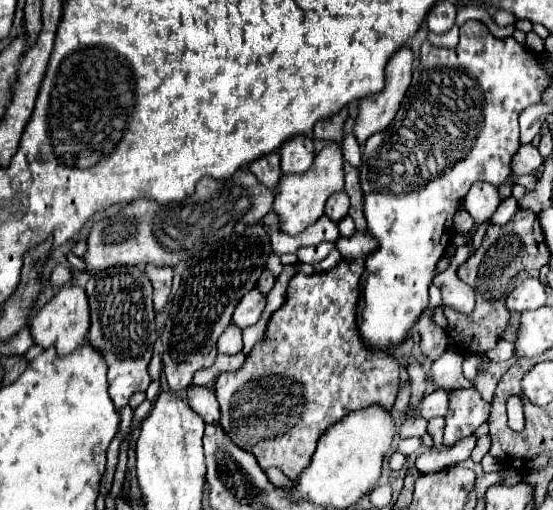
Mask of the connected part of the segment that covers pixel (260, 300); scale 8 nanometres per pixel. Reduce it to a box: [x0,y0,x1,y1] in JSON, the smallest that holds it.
[232,287,266,329]

